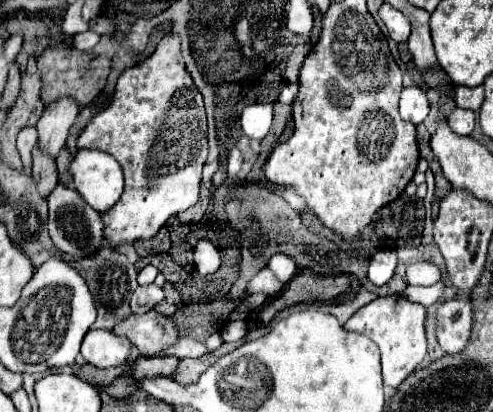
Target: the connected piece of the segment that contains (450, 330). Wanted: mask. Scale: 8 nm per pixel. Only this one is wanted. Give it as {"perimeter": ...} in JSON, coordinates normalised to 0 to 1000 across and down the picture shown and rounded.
{"perimeter":[[[907,726],[886,755],[886,823],[907,862],[935,857],[955,818],[955,735]]]}

